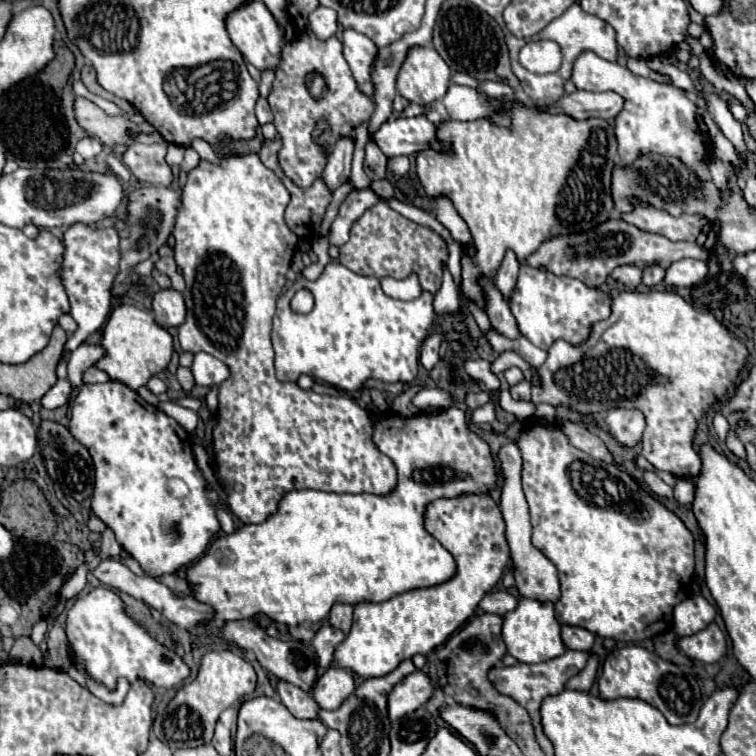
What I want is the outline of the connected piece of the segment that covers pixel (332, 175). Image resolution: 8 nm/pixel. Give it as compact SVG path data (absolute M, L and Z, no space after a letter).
M343 137L335 143L331 157L321 173L321 179L327 183L329 191L335 191L339 183L345 183L351 175L351 157L353 157L353 139Z

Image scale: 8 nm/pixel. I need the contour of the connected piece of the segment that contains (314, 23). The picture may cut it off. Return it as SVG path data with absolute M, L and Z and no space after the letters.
M317 7L309 15L309 25L311 31L317 35L317 39L325 41L337 33L337 15L327 7Z

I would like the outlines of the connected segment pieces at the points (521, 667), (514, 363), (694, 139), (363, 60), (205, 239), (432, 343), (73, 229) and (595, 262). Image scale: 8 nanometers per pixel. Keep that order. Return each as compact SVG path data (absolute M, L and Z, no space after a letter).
M567 649L561 657L543 661L543 663L535 663L535 665L517 663L517 665L511 665L511 667L495 665L495 667L489 671L489 679L491 679L493 687L495 687L501 695L511 697L515 703L519 703L521 707L525 707L525 709L529 711L529 715L531 715L531 719L533 719L535 733L537 733L537 741L539 741L541 749L545 751L545 755L553 755L553 745L551 745L551 741L547 739L547 735L543 733L539 707L541 707L541 703L543 703L543 699L545 699L547 695L559 695L559 691L565 689L565 683L585 667L587 657L589 657L589 655L583 653L583 651L571 651L571 649Z
M505 351L505 353L501 353L495 361L493 361L493 373L503 373L505 369L509 369L509 367L519 367L521 371L523 371L523 377L527 379L527 381L531 381L531 365L525 361L525 359L521 359L517 353L513 353L513 351Z
M587 51L581 53L573 65L571 81L577 89L591 89L591 91L613 91L623 97L623 111L615 117L615 137L619 143L619 159L617 165L629 167L641 155L661 153L677 157L679 161L687 163L695 175L703 181L711 181L709 175L709 139L701 133L697 123L697 105L685 95L685 91L669 85L657 83L647 77L633 75L625 65L605 61L595 53Z
M343 29L343 55L353 71L353 77L359 89L369 97L373 97L371 65L373 65L375 53L377 53L377 47L369 37L365 37L363 33L357 33L355 29Z
M249 153L249 155L235 155L235 157L223 157L221 165L211 165L207 161L201 161L201 165L193 171L187 173L187 183L183 187L183 201L177 213L177 223L175 223L175 261L183 269L183 277L187 283L187 291L183 293L185 305L187 305L187 319L179 327L179 345L183 351L199 353L205 351L217 359L221 359L231 375L219 385L219 421L213 429L213 453L215 453L215 465L217 465L217 477L223 479L229 487L229 507L231 511L245 523L263 523L269 515L277 511L277 505L281 497L293 489L317 489L317 491L331 491L331 493L373 493L373 495L389 495L395 485L397 485L397 471L395 465L387 455L383 455L375 443L373 443L373 424L369 419L367 411L357 405L355 399L347 395L319 395L311 389L301 389L297 383L283 383L275 377L275 367L273 367L273 347L271 347L271 319L275 315L275 301L285 285L285 273L289 269L295 245L297 245L297 235L285 225L283 211L289 203L291 195L279 181L279 177L267 169L259 155Z
M431 335L431 337L425 339L425 343L423 343L423 347L421 347L421 357L419 357L419 361L421 361L421 365L423 365L427 371L431 371L431 369L439 363L439 345L441 345L439 335Z
M75 223L65 231L63 245L65 245L65 253L61 263L61 279L71 301L69 313L79 325L73 337L65 343L65 349L63 349L63 357L65 357L71 351L75 351L77 345L81 345L87 339L87 335L97 331L109 315L111 283L119 271L119 235L113 227L93 229L85 223Z
M619 217L609 219L607 223L599 225L595 231L581 233L581 235L565 235L545 241L529 259L527 263L533 267L545 265L555 275L569 275L575 279L581 279L589 287L601 287L609 273L619 265L635 265L635 267L649 267L649 265L661 265L669 267L671 263L691 257L691 259L709 259L709 251L699 243L689 241L671 241L663 235L645 233L637 227L621 221Z

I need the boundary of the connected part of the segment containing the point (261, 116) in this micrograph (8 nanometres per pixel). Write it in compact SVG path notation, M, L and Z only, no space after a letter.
M259 99L255 111L257 111L257 119L259 119L259 123L271 123L271 121L273 121L273 115L271 115L271 109L269 109L267 99Z

